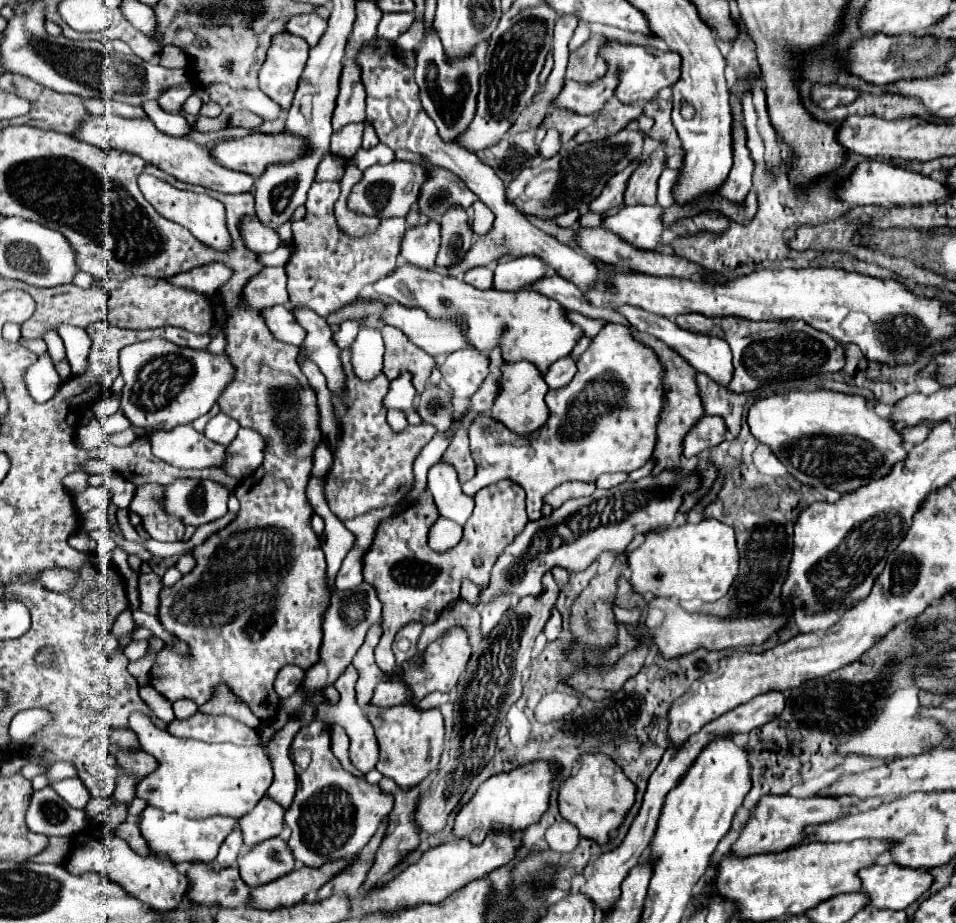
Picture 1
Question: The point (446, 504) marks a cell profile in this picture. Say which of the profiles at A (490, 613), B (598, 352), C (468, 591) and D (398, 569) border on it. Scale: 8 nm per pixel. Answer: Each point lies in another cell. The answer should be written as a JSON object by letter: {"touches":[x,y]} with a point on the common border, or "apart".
{"A":"apart","B":{"touches":[464,492]},"C":"apart","D":{"touches":[432,502]}}

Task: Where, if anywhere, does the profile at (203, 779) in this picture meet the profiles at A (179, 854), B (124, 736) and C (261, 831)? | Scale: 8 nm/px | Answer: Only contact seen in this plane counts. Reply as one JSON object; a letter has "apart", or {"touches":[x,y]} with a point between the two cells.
{"A":{"touches":[189,817]},"B":{"touches":[136,735]},"C":{"touches":[252,806]}}

